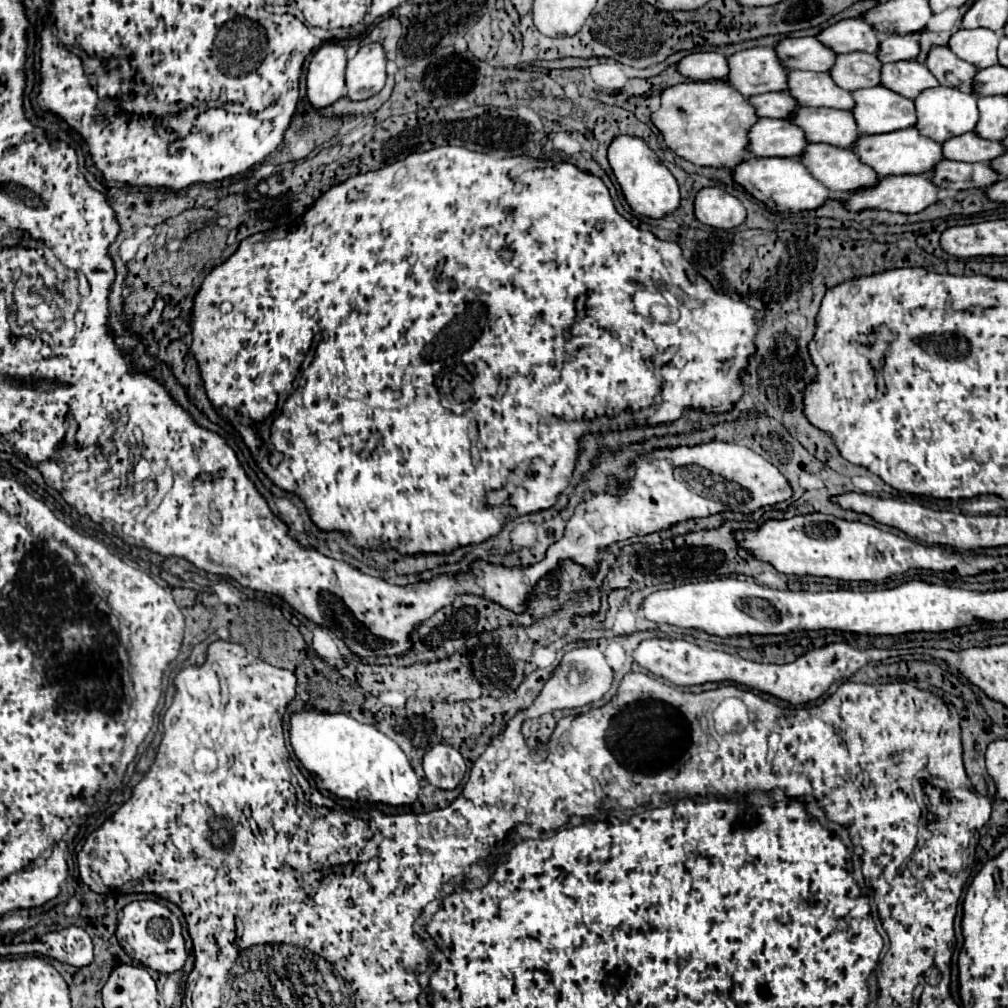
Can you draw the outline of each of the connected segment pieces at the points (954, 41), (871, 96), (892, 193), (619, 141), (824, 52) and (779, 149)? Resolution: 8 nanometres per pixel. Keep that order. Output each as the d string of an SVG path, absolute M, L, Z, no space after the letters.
M988 28L958 30L956 34L952 34L948 48L960 60L966 60L976 68L990 68L998 64L998 34L990 32Z
M884 86L878 88L862 88L862 92L854 92L854 118L858 120L858 128L862 128L862 134L886 134L886 132L896 132L904 130L910 126L916 126L916 108L910 98L904 98L898 92L892 92Z
M886 176L874 192L862 192L862 196L850 196L846 208L860 212L866 208L918 214L924 208L938 202L940 188L926 176Z
M616 136L608 148L608 162L622 188L622 194L636 214L648 218L662 218L680 206L680 190L676 178L658 160L656 152L638 136Z
M816 36L810 38L786 38L778 46L778 56L786 60L788 68L830 72L836 62L836 52L822 44Z
M760 118L750 128L750 152L754 156L778 156L778 158L800 158L810 142L800 126L790 120Z

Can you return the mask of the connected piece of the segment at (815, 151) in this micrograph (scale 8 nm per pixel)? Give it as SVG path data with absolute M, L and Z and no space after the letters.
M810 144L806 160L802 160L816 180L822 180L830 192L854 194L864 188L874 188L880 182L876 170L864 164L854 150L836 148L832 144Z

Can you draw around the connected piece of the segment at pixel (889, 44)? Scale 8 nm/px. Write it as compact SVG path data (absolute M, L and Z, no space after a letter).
M892 34L886 40L882 40L878 56L882 56L882 62L900 62L900 60L914 60L920 54L920 42L914 34Z

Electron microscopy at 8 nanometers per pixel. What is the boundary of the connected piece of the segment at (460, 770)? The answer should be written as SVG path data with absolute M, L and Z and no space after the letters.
M436 744L424 754L424 772L432 786L442 790L452 790L460 784L466 772L462 754L450 744Z

